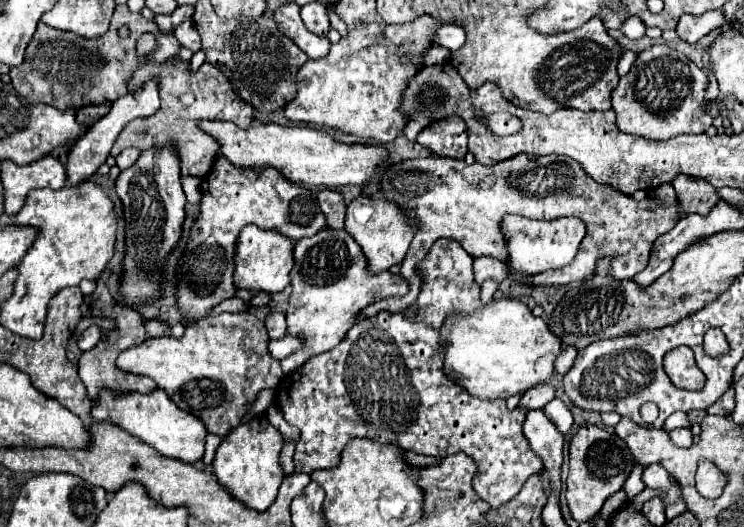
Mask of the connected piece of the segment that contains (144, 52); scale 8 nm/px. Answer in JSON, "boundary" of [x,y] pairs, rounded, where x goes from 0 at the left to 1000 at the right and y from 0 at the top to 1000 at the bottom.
{"boundary":[[[194,65],[194,68],[188,68],[188,72],[185,72],[183,102],[185,102],[188,110],[199,110],[210,91],[212,91],[212,83],[210,83],[207,65]]]}

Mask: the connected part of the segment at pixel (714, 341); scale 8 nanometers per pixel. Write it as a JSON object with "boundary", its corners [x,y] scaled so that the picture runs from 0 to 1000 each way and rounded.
{"boundary":[[[954,622],[946,638],[946,664],[949,672],[954,676],[965,676],[965,672],[973,672],[978,668],[978,649],[976,649],[976,638],[968,622]]]}

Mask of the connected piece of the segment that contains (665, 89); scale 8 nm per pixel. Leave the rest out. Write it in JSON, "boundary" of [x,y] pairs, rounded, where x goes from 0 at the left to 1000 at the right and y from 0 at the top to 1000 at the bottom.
{"boundary":[[[882,83],[863,95],[847,137],[833,148],[823,175],[823,209],[828,213],[831,243],[874,266],[901,266],[911,254],[949,250],[957,239],[957,220],[944,201],[949,156],[949,140],[906,91]]]}

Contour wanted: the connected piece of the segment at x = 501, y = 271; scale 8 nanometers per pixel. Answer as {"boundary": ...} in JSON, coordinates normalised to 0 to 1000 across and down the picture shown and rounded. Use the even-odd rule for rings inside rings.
{"boundary":[[[655,486],[637,491],[636,516],[642,539],[648,539],[653,528],[664,528],[667,535],[675,535],[683,524],[683,509],[673,495]]]}

